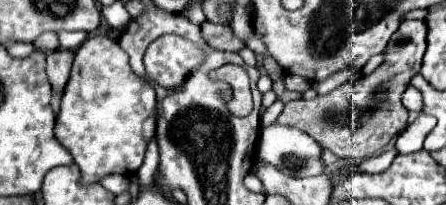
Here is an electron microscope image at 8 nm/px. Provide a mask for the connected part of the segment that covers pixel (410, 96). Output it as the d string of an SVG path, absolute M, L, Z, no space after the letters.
M408 86L406 92L402 94L402 104L404 104L408 110L420 112L420 110L422 110L422 94L420 94L418 90L414 90L412 86Z

